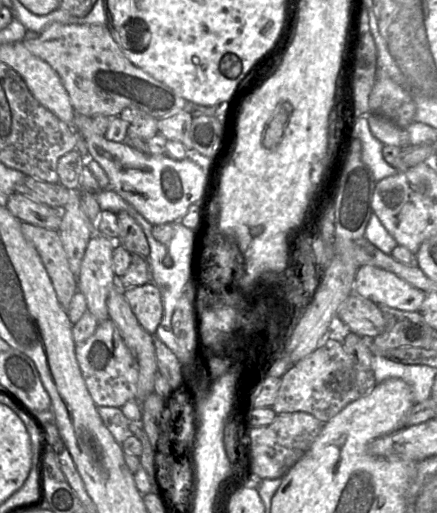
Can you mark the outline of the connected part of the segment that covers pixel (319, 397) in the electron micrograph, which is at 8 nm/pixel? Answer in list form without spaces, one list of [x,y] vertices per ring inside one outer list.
[[[329,339],[281,377],[281,385],[271,408],[277,415],[305,412],[326,423],[349,403],[369,394],[376,384],[373,371],[358,367],[344,350],[343,342]]]

